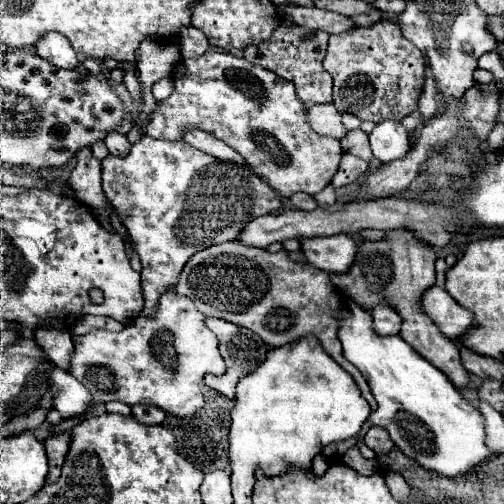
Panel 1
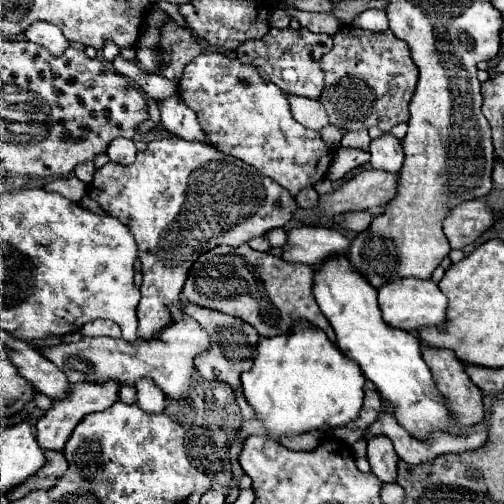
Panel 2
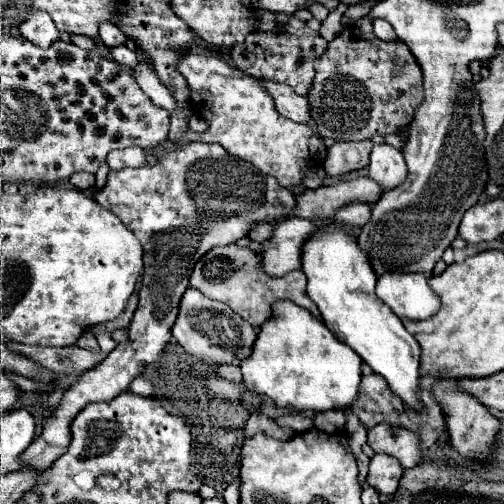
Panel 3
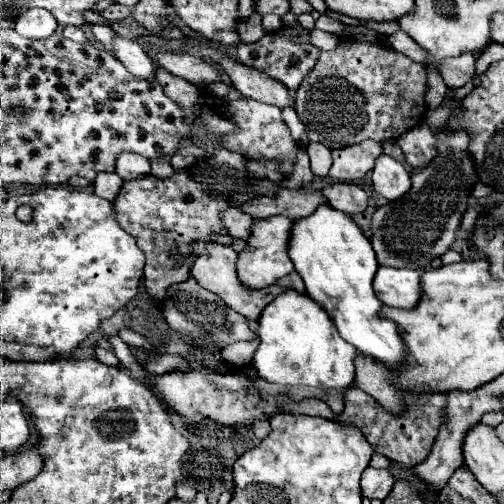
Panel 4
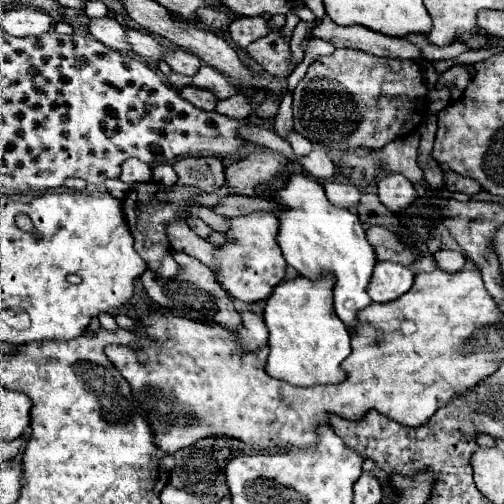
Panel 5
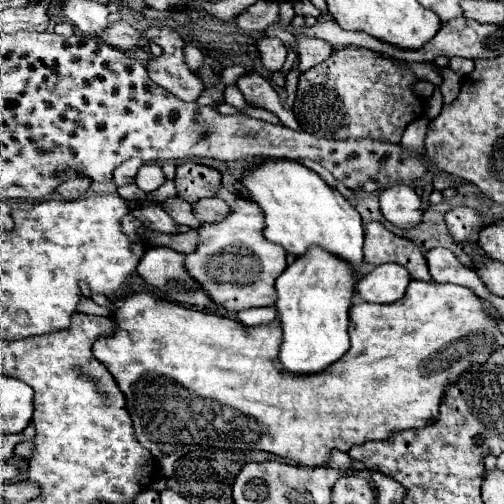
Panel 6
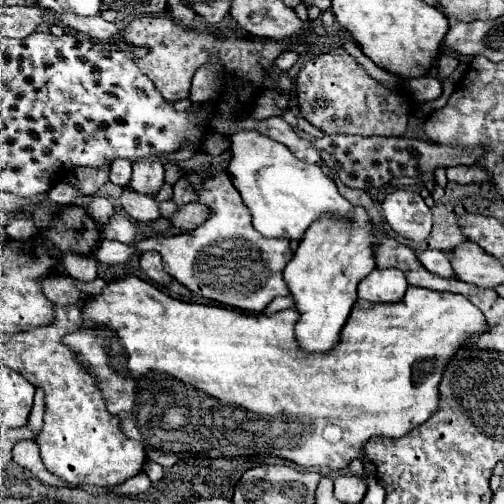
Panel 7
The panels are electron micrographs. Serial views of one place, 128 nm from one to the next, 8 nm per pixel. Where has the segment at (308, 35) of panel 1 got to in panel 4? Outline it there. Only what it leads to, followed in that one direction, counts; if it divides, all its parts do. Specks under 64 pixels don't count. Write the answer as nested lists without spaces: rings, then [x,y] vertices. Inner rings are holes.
[[[264,36],[258,42],[238,44],[238,48],[236,48],[236,60],[240,64],[250,66],[250,68],[256,68],[256,70],[268,74],[270,78],[282,82],[290,90],[298,90],[300,88],[302,80],[314,68],[318,56],[320,56],[320,48],[316,48],[314,44],[310,44],[310,42],[308,44],[306,42],[297,42],[294,39],[284,38],[284,36],[274,36],[274,38]]]

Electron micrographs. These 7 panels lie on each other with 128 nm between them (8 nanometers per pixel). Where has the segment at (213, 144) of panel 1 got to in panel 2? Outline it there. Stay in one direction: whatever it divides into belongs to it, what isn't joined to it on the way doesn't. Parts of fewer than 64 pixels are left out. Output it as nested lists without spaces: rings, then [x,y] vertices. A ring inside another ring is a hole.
[[[178,96],[166,98],[158,102],[160,114],[162,114],[162,126],[172,132],[178,138],[184,140],[196,140],[196,142],[208,142],[208,136],[204,136],[196,114],[184,106],[184,102]]]

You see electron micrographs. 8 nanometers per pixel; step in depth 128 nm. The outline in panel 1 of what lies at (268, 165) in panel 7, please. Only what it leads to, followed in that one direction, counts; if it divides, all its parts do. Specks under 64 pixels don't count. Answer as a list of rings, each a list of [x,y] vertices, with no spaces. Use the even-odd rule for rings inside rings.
[[[348,302],[348,310],[344,310],[342,314],[344,318],[338,336],[344,348],[344,356],[362,372],[362,376],[370,386],[370,392],[378,402],[378,408],[370,414],[370,422],[374,426],[386,428],[394,446],[400,452],[404,452],[404,456],[416,460],[422,468],[428,468],[430,472],[454,478],[458,474],[468,474],[474,472],[476,468],[482,468],[490,460],[490,456],[494,456],[494,452],[486,446],[486,424],[480,410],[462,396],[462,392],[446,378],[442,370],[424,360],[400,336],[378,336],[372,330],[370,312]]]

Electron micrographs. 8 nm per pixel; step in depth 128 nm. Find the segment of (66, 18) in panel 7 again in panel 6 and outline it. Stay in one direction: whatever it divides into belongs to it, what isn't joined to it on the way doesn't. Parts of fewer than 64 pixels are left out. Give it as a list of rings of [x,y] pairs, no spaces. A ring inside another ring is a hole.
[[[112,22],[102,34],[98,34],[106,44],[114,46],[114,48],[120,48],[122,52],[130,52],[130,50],[136,50],[136,48],[146,48],[146,40],[142,38],[142,32],[132,28],[130,24],[126,22]]]

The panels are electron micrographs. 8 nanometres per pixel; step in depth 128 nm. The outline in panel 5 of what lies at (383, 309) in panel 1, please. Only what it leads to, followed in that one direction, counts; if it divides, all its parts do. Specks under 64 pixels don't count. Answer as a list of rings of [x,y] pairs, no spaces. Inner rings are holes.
[[[378,262],[368,284],[368,294],[374,302],[392,302],[406,294],[414,284],[414,272],[408,266],[394,262]]]

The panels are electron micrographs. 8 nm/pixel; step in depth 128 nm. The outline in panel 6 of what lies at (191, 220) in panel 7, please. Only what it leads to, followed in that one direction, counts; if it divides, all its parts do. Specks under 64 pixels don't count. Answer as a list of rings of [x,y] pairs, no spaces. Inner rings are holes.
[[[212,196],[212,198],[204,198],[204,200],[196,202],[194,214],[202,222],[220,222],[230,214],[230,208],[224,200],[220,200],[218,196]]]

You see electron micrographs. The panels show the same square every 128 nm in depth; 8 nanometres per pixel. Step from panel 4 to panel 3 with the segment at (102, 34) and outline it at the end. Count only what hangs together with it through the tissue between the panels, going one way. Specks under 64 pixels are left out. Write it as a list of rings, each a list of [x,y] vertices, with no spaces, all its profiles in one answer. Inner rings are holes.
[[[116,46],[116,48],[110,50],[110,54],[124,68],[128,68],[132,72],[138,68],[138,56],[136,56],[136,52],[130,52],[126,46]]]

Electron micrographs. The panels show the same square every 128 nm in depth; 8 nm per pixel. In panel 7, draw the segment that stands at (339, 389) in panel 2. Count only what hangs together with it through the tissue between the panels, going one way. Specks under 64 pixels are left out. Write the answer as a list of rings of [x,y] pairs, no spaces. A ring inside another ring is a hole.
[[[356,208],[352,222],[324,216],[324,220],[316,220],[300,240],[282,276],[294,300],[294,308],[300,314],[294,332],[304,354],[326,354],[340,342],[340,332],[356,302],[356,286],[376,266],[372,256],[374,244],[372,222],[364,208]]]

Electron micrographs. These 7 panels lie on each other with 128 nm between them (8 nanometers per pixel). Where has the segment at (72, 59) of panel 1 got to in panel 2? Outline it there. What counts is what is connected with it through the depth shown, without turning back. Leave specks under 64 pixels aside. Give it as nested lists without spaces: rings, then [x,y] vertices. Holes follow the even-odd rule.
[[[36,22],[32,24],[24,36],[34,42],[40,44],[42,48],[46,48],[48,52],[52,52],[54,56],[62,56],[66,52],[66,48],[70,46],[70,42],[66,40],[66,36],[60,32],[60,28],[56,28],[54,24],[48,22]]]

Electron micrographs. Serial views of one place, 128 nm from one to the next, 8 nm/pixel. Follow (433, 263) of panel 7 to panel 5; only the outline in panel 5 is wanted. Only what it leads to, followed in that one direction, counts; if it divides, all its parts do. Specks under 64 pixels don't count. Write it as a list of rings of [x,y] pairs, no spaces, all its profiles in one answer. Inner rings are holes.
[[[438,250],[438,252],[434,254],[434,258],[436,258],[436,262],[438,262],[438,268],[444,268],[444,270],[448,270],[448,272],[458,272],[458,270],[464,268],[464,264],[466,264],[464,254],[454,252],[454,250]]]

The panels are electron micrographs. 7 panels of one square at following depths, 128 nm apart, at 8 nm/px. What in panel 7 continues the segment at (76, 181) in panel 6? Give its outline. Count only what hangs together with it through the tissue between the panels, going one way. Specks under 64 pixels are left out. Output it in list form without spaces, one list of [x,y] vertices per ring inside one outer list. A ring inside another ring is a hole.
[[[58,182],[50,192],[48,192],[48,198],[60,206],[66,206],[66,204],[72,204],[76,198],[80,198],[82,192],[70,184],[70,182]],[[92,196],[92,201],[87,210],[90,216],[101,226],[106,225],[115,213],[112,203],[102,196]]]

